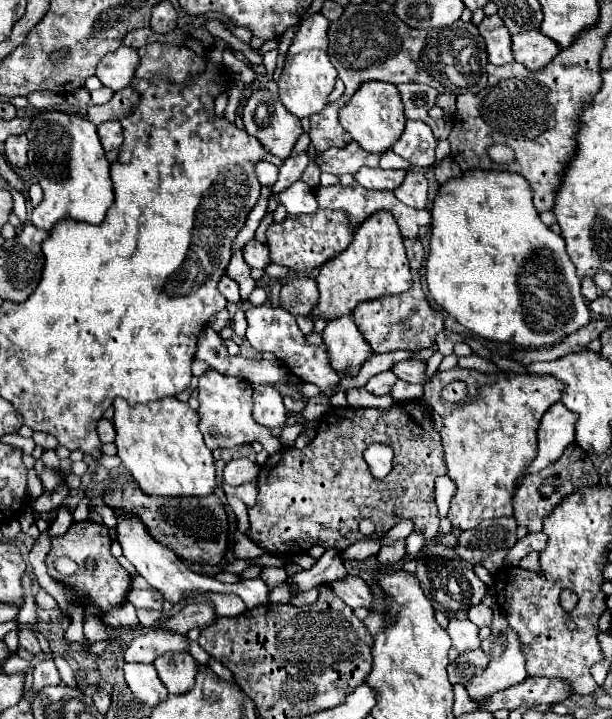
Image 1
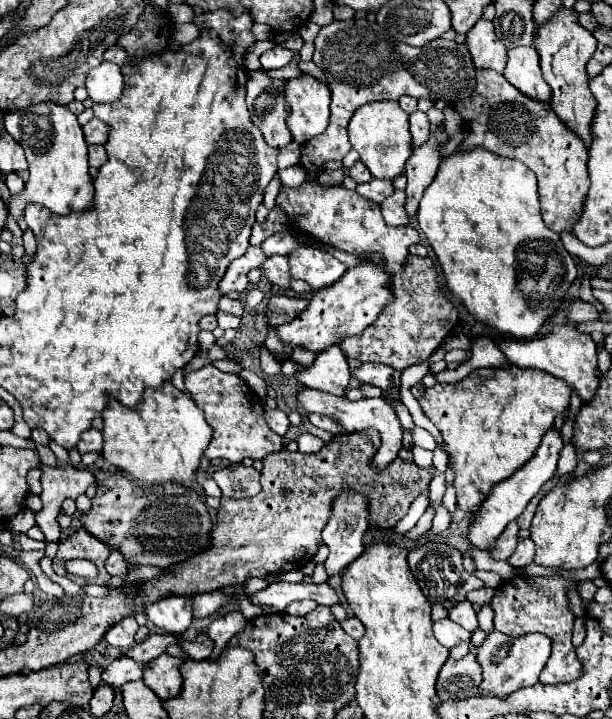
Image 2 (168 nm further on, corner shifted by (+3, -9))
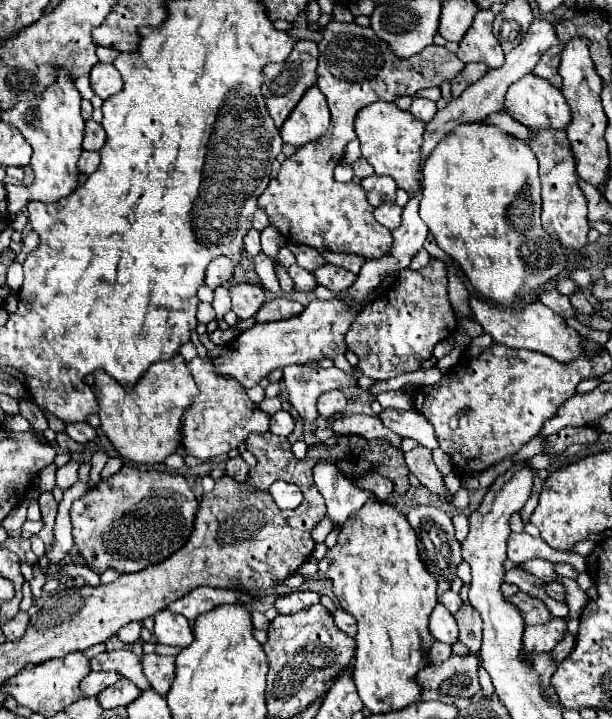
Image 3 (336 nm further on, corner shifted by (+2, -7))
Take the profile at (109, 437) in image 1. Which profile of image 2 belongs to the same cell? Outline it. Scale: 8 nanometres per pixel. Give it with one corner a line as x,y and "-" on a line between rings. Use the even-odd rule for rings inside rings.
89,428
81,434
81,440
77,444
77,449
81,454
85,452
101,452
103,448
103,434
95,428

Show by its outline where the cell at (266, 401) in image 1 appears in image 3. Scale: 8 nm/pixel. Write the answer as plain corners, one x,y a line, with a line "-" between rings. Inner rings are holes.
280,410
272,416
270,420
270,432
276,436
288,436
294,430
294,418
290,416
290,412

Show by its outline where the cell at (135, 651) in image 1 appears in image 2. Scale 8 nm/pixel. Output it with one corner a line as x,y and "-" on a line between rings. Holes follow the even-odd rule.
117,658
103,670
101,682
119,688
125,682
141,680
141,674
143,674
143,666
137,666
137,662
129,662
129,658

